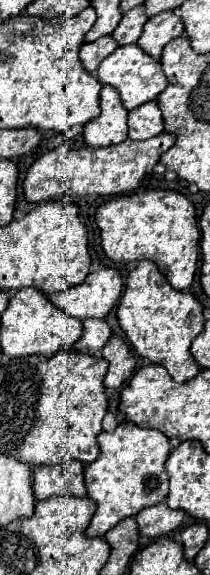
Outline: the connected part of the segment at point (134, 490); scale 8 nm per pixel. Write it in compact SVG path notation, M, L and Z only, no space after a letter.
M122 421L112 433L98 435L100 457L86 465L84 479L88 497L98 503L98 509L86 529L88 537L104 537L124 517L132 517L146 507L158 505L168 495L168 471L164 467L170 453L170 439L156 429L142 429L130 421Z

